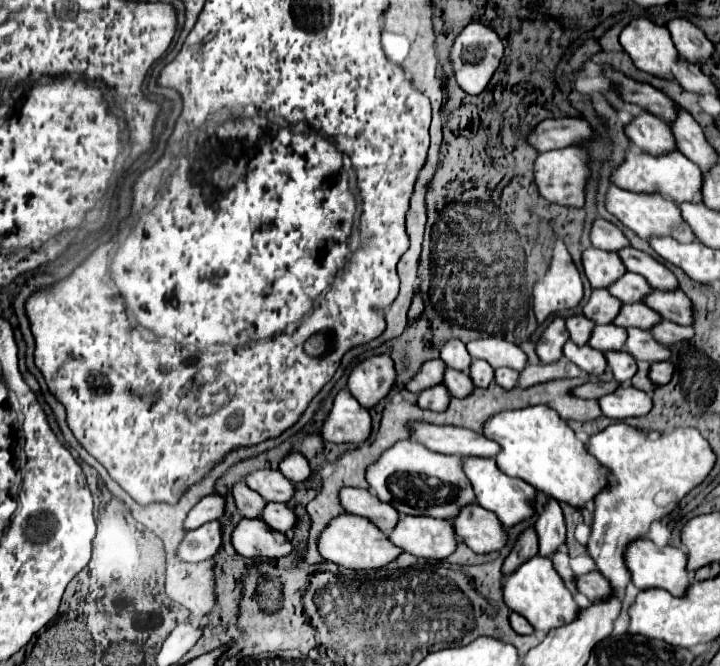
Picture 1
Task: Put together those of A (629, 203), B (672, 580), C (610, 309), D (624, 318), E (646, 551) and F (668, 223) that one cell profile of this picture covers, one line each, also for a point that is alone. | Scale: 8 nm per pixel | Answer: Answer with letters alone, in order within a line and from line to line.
A F
B E
C
D

